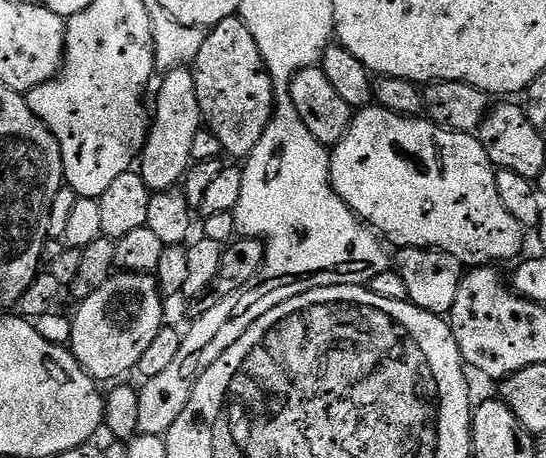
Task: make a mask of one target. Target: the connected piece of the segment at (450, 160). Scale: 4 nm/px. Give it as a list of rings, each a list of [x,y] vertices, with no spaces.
[[[367,106],[357,109],[353,113],[348,130],[344,138],[340,138],[338,144],[333,145],[330,152],[330,185],[334,193],[357,214],[363,224],[369,226],[383,241],[394,243],[395,249],[400,248],[439,248],[463,261],[473,262],[478,266],[490,266],[494,260],[510,260],[522,248],[528,236],[527,229],[523,228],[512,214],[508,214],[504,202],[500,202],[500,190],[496,190],[496,169],[494,163],[484,154],[484,146],[479,142],[477,135],[469,132],[454,132],[451,128],[443,128],[441,124],[433,119],[422,120],[418,116],[401,116],[399,112],[393,112],[381,106]]]

